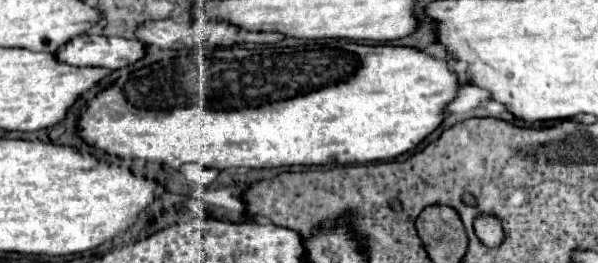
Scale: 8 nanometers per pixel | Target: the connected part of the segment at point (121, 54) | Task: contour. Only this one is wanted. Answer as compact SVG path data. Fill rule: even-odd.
M79 36L71 40L63 52L57 52L57 58L73 66L103 66L119 70L135 64L145 54L145 46L135 38Z

